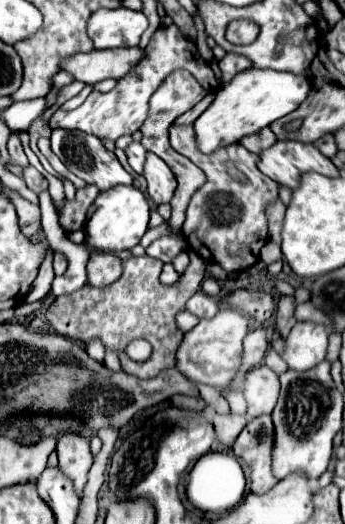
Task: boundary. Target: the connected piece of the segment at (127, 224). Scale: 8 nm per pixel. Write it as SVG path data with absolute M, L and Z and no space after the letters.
M115 186L101 192L93 202L93 210L85 222L85 240L99 250L129 250L139 244L149 228L149 202L147 196L135 186Z

